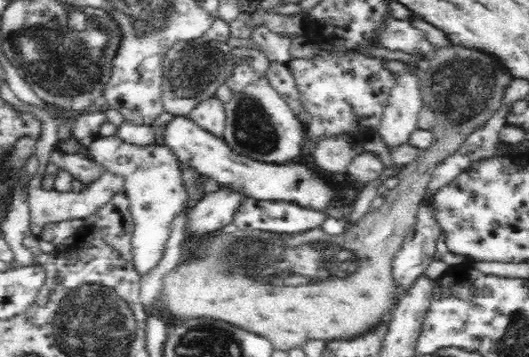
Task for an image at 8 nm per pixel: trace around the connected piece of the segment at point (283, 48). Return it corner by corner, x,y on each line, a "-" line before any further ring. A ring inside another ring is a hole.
258,25
254,27
251,39
261,47
262,53
271,63
286,65
288,61
292,61
293,57
289,52
292,38
282,38
279,33
268,30
266,25

